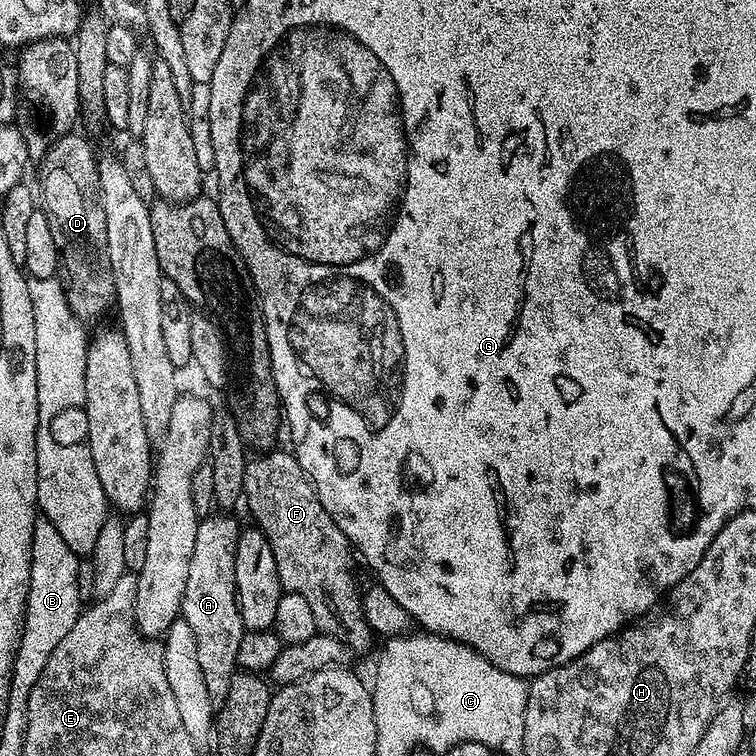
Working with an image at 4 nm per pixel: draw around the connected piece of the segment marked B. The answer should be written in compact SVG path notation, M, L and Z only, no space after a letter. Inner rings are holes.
M37 518L32 531L32 561L30 562L30 586L28 601L24 607L24 627L20 630L20 642L16 645L16 657L12 663L12 690L8 694L8 711L15 714L28 702L30 690L38 682L54 646L70 634L70 626L80 616L82 601L78 596L78 557L66 546L62 534L54 530L49 520Z

